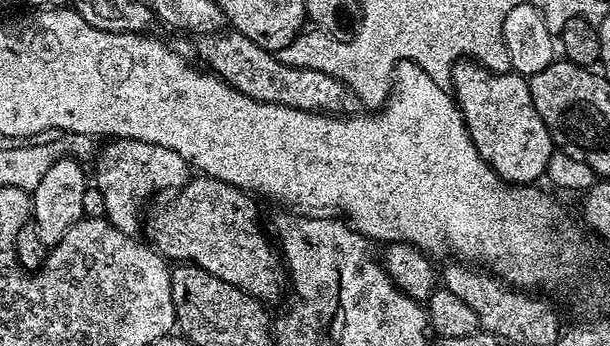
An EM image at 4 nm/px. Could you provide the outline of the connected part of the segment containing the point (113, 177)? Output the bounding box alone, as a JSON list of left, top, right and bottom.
[95,138,191,237]

